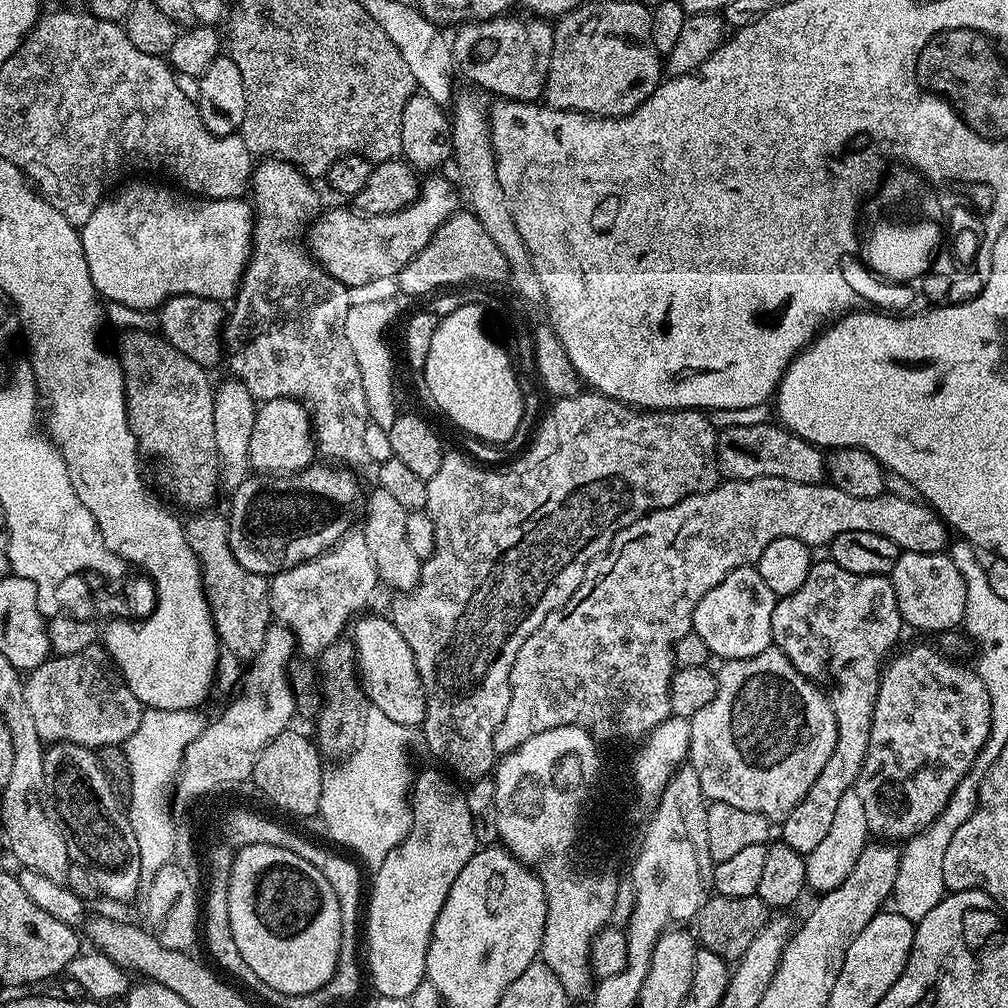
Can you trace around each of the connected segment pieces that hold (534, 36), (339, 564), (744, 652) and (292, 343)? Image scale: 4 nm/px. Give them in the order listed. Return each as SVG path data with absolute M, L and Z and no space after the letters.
M505 14L494 16L491 20L465 22L455 29L456 37L451 37L452 56L459 75L468 79L469 85L505 100L527 100L536 102L544 95L550 70L550 54L554 50L553 25L547 19L537 18L531 14L516 16Z
M356 530L349 536L343 535L320 556L272 576L268 604L275 623L291 631L299 655L316 658L335 640L341 639L343 632L340 631L349 627L353 617L365 611L368 599L376 592L376 584L378 577L370 546L366 546L363 531Z
M755 566L735 568L698 602L692 615L692 631L706 642L713 657L721 656L721 661L754 658L773 647L770 618L774 618L777 599Z
M264 158L253 167L250 181L250 196L254 201L252 254L226 316L222 348L226 353L226 364L228 360L228 368L232 371L229 373L257 402L299 398L310 406L315 451L319 455L321 452L325 461L356 466L352 464L366 460L363 434L370 419L362 373L345 337L346 314L352 305L348 287L317 264L305 245L297 241L318 212L312 184L313 181L288 160Z

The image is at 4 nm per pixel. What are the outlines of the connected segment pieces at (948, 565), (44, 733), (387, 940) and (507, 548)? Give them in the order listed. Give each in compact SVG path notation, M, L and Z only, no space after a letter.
M920 552L920 564L899 564L896 560L890 573L894 598L898 598L901 621L920 632L939 634L956 630L966 614L966 584L951 555L944 552Z
M100 646L78 650L78 654L52 656L43 660L37 668L27 673L24 680L24 697L30 714L34 714L34 726L38 726L40 739L49 745L67 742L93 750L111 744L123 746L128 743L130 734L138 730L138 722L142 722L146 711L144 705L138 702L138 698L130 694L130 686L126 686L120 669L112 663L112 657Z
M443 771L440 772L424 772L420 777L415 777L414 787L410 792L410 803L412 805L412 829L406 834L406 838L394 850L390 850L390 854L386 854L386 858L382 862L380 868L375 869L374 876L376 881L373 882L372 888L370 884L370 895L366 900L366 968L372 971L372 984L377 989L379 995L386 998L400 998L407 1000L412 996L411 992L416 992L426 980L426 954L430 946L430 938L434 930L434 922L438 918L438 914L442 910L442 906L446 902L446 898L450 894L450 886L454 886L454 878L458 878L458 874L462 874L462 866L466 866L466 862L470 862L470 858L478 851L478 837L476 835L476 825L472 823L472 815L468 809L467 795L460 792L461 785L455 779L449 778Z
M589 391L578 396L565 396L557 399L556 404L544 416L540 429L536 432L536 445L532 453L524 460L521 468L504 468L499 472L496 468L479 468L472 460L467 460L460 452L445 451L442 466L438 466L434 478L427 480L426 511L434 522L434 538L436 549L428 560L420 566L420 581L411 592L393 595L392 624L406 638L406 646L416 659L420 683L424 686L424 695L428 698L428 709L424 715L422 731L428 748L445 764L449 773L455 774L461 781L481 780L489 775L498 763L498 754L492 745L498 726L502 726L502 718L506 718L506 706L510 702L510 690L507 682L510 670L514 666L514 658L518 658L518 650L522 650L522 642L546 622L546 618L554 610L558 610L575 594L582 578L586 574L586 566L595 556L607 552L610 542L626 526L635 520L641 520L647 512L656 512L660 508L669 508L682 498L693 496L699 492L709 492L721 483L722 473L716 460L716 438L718 429L711 424L703 411L682 408L679 412L650 412L639 408L629 408L619 404L599 392Z

